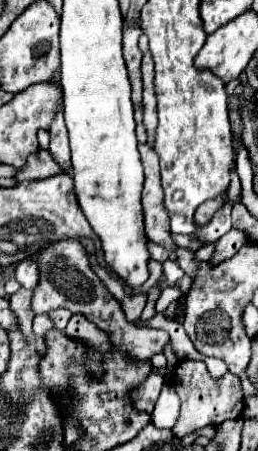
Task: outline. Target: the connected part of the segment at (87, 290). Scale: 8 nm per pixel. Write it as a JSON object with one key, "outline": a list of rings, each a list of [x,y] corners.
{"outline":[[[76,238],[58,240],[56,244],[42,248],[36,256],[36,262],[38,262],[38,272],[40,272],[40,280],[32,298],[32,308],[36,314],[44,314],[56,308],[66,308],[72,314],[82,314],[90,322],[94,322],[100,330],[104,330],[110,336],[110,342],[116,348],[120,348],[120,352],[124,352],[124,356],[128,356],[130,360],[150,360],[154,354],[160,354],[164,344],[170,340],[168,332],[164,330],[134,326],[126,322],[118,300],[108,292],[108,288],[92,272],[86,250]]]}

